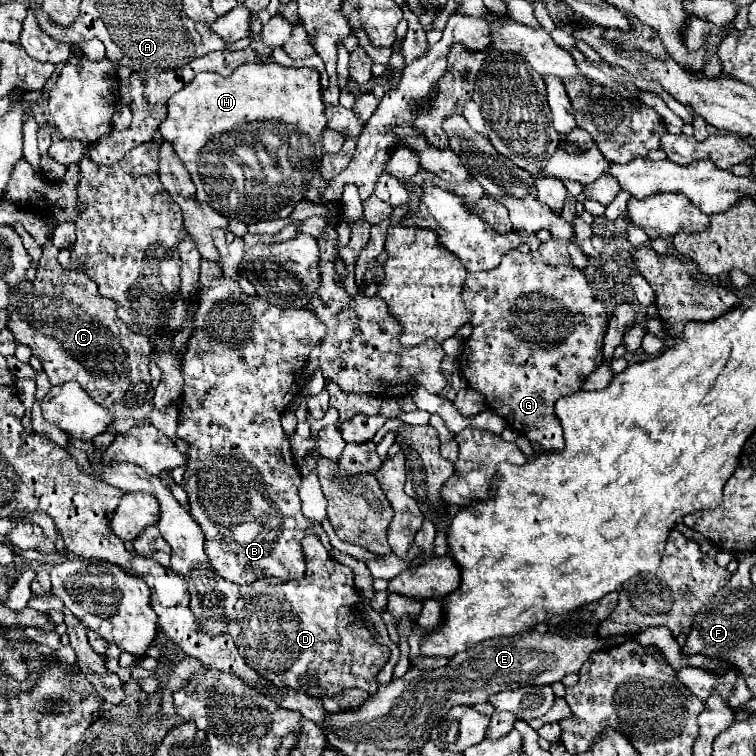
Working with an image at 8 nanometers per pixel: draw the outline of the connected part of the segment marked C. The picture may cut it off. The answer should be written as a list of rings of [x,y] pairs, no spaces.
[[[48,241],[44,253],[38,261],[38,273],[32,283],[18,283],[12,293],[8,329],[16,335],[16,343],[32,347],[32,353],[40,359],[42,369],[48,373],[52,385],[62,385],[66,381],[78,381],[82,389],[104,409],[108,409],[114,419],[134,419],[146,421],[152,413],[152,379],[148,373],[148,355],[152,351],[152,341],[144,335],[132,333],[124,321],[116,315],[116,303],[104,299],[92,279],[82,273],[64,269],[56,259],[56,247]]]

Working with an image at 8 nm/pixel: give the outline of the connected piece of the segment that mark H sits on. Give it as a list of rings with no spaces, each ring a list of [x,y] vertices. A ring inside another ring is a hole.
[[[250,63],[240,65],[232,75],[222,77],[220,73],[204,71],[198,73],[182,91],[168,99],[168,115],[160,125],[160,135],[166,139],[178,159],[188,169],[196,185],[196,201],[208,203],[214,211],[228,219],[244,221],[246,225],[256,221],[274,221],[288,217],[296,203],[304,199],[304,191],[320,167],[322,159],[322,131],[326,129],[324,103],[320,91],[320,75],[308,67],[284,67],[278,63]],[[250,123],[262,123],[256,131],[258,143],[276,159],[288,159],[296,173],[250,173],[252,167],[260,167],[256,151],[250,145]]]

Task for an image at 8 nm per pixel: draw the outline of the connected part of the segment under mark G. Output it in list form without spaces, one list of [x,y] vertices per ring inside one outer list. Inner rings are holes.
[[[552,239],[548,243],[542,243],[538,251],[532,253],[520,253],[520,251],[508,251],[504,255],[504,259],[500,261],[498,267],[494,267],[492,271],[478,271],[478,273],[470,273],[468,279],[464,281],[464,291],[462,291],[462,299],[466,303],[466,307],[472,311],[470,317],[470,325],[472,325],[472,335],[466,339],[464,349],[458,357],[460,361],[460,369],[468,381],[468,385],[476,391],[480,391],[486,397],[486,403],[490,409],[494,409],[500,417],[504,417],[508,421],[508,425],[512,429],[516,429],[520,435],[528,437],[532,443],[538,443],[544,451],[560,451],[564,447],[564,437],[562,437],[562,425],[554,413],[554,405],[560,397],[566,395],[574,395],[578,391],[582,391],[584,381],[590,377],[590,373],[602,363],[602,341],[604,341],[604,333],[606,333],[606,325],[608,325],[608,313],[606,313],[606,305],[604,301],[596,299],[584,273],[580,269],[574,267],[572,257],[566,249],[566,241],[560,239]]]

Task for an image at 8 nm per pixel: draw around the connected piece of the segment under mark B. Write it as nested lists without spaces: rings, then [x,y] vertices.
[[[216,229],[212,237],[220,251],[224,279],[214,281],[208,289],[202,289],[196,311],[196,331],[188,341],[188,351],[182,363],[184,391],[176,435],[190,443],[182,489],[188,493],[190,515],[206,535],[206,555],[220,577],[240,587],[248,581],[256,581],[250,579],[252,573],[258,575],[258,579],[302,579],[306,575],[302,539],[316,535],[328,553],[332,551],[332,545],[322,525],[308,523],[300,511],[298,487],[302,475],[292,455],[288,435],[280,425],[280,417],[302,393],[304,367],[308,363],[310,351],[324,337],[324,325],[316,319],[316,315],[312,315],[310,309],[284,309],[260,297],[242,293],[238,285],[238,265],[246,253],[242,239],[236,237],[228,245],[224,229]]]

